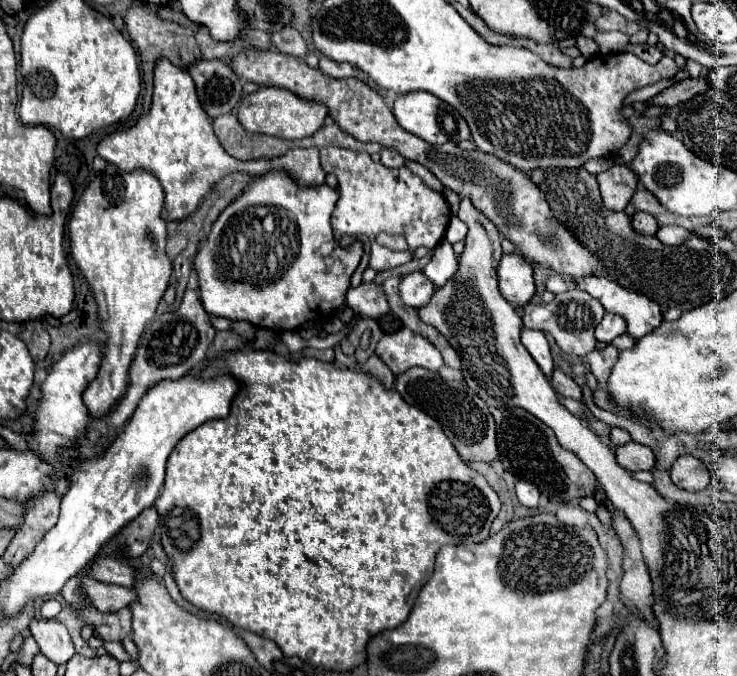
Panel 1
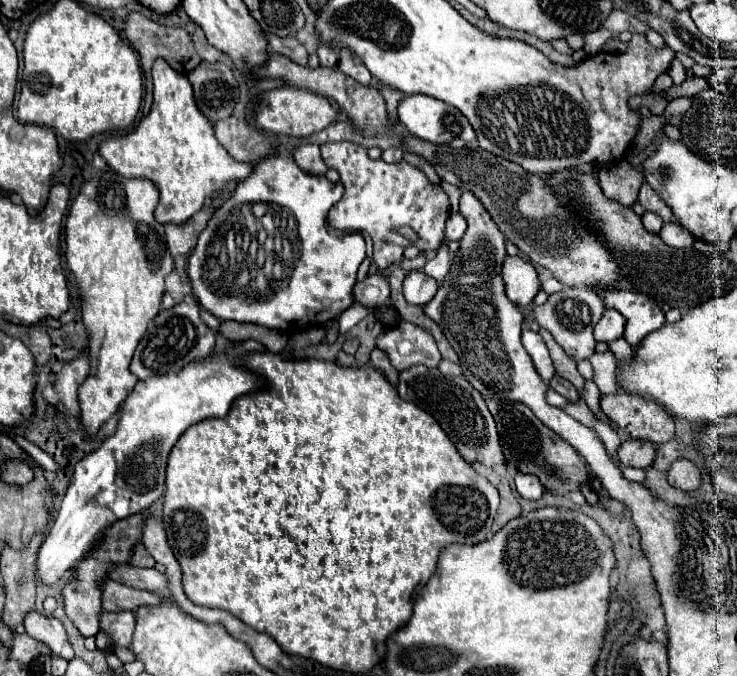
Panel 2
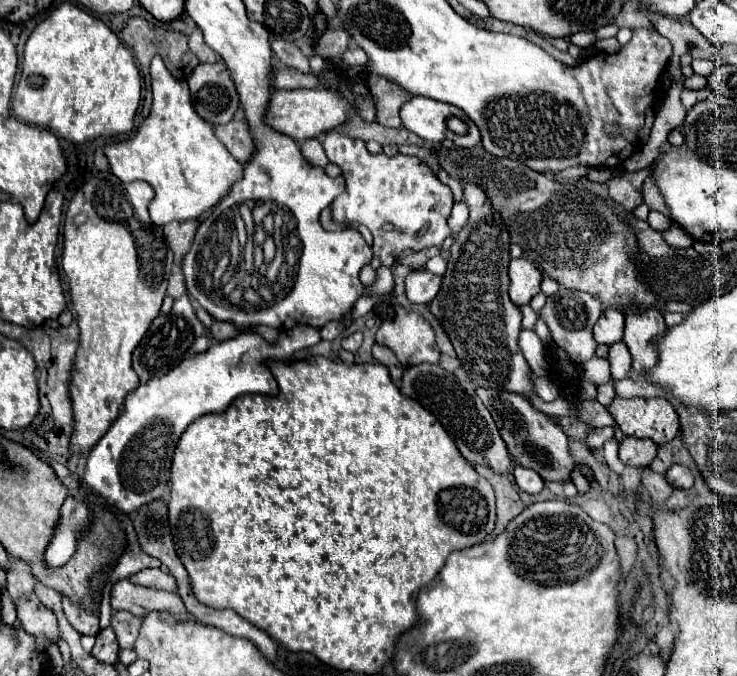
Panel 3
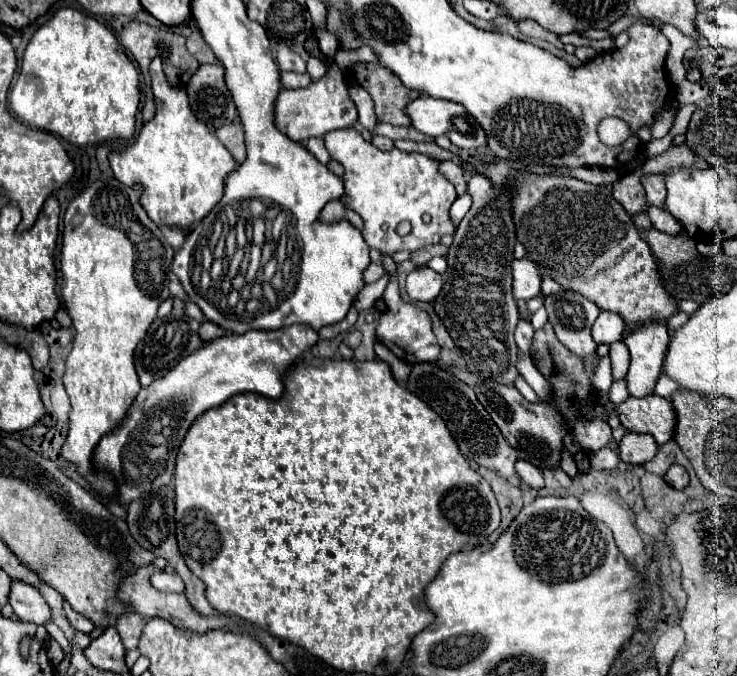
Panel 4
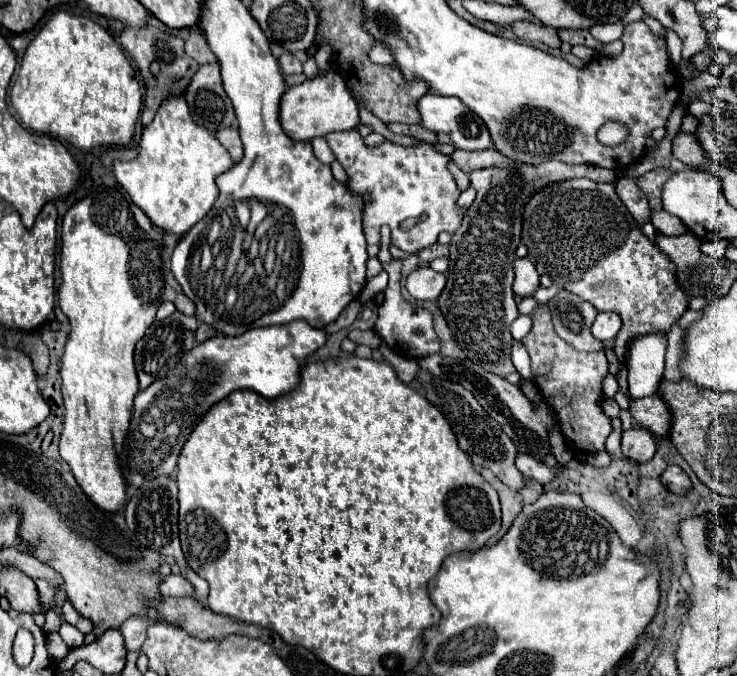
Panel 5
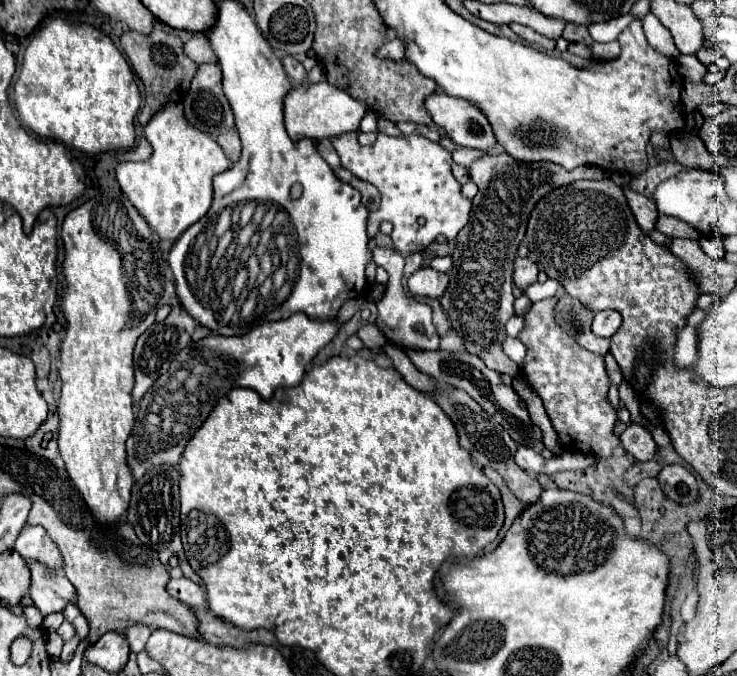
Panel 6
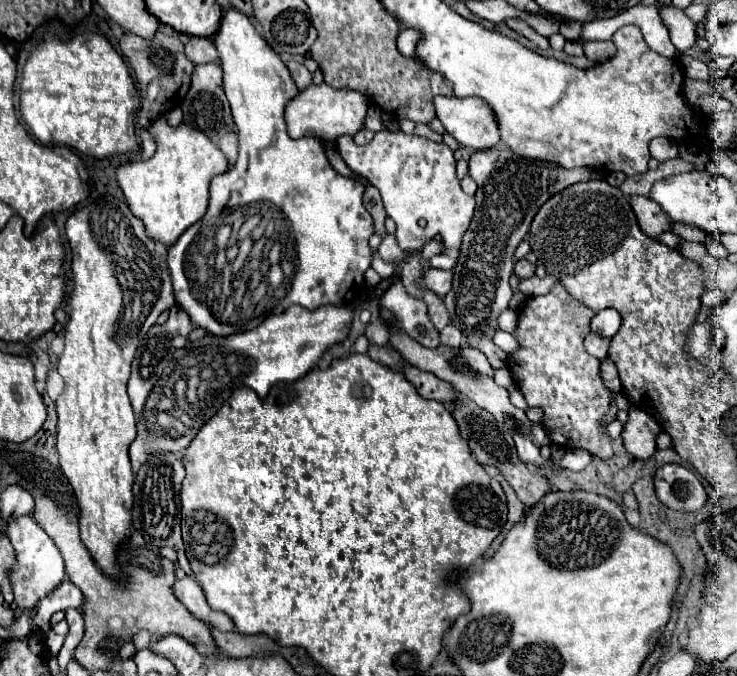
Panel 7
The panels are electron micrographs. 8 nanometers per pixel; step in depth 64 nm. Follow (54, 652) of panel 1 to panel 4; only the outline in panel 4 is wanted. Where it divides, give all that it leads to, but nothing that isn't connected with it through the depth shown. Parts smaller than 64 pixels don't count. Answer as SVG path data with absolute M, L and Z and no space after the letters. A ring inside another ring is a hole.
M16 580L10 588L10 604L14 608L14 614L22 622L44 626L52 620L50 606L44 602L40 592L34 586L24 584L20 580Z

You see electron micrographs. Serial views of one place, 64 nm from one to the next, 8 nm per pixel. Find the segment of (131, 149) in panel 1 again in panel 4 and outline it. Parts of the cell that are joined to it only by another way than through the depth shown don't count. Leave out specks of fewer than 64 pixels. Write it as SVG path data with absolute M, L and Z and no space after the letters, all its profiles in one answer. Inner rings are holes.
M158 56L150 64L150 78L156 102L154 118L142 126L132 146L110 152L108 160L114 176L122 184L144 186L144 210L158 226L190 228L218 204L224 194L224 180L238 164L208 126L196 120L186 90L172 88L168 80L164 80L164 68ZM310 138L310 140L306 142L306 148L308 148L308 152L310 152L320 164L328 164L328 162L330 162L330 154L328 154L322 138Z

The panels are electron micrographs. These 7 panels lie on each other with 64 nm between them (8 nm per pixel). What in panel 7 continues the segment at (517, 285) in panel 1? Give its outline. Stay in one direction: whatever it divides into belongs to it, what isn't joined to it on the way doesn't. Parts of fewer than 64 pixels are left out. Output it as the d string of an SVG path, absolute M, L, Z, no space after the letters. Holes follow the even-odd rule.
M526 258L518 260L516 266L514 266L514 274L520 278L520 280L526 280L526 278L532 278L534 276L534 270L536 270L536 264L528 262Z

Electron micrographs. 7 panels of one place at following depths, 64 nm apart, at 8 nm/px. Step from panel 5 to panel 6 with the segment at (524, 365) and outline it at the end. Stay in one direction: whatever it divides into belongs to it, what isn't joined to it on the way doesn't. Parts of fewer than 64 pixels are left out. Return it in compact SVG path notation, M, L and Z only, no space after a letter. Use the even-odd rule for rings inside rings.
M506 336L506 340L504 340L504 352L508 352L508 356L510 356L510 358L520 366L520 370L522 370L524 358L526 358L526 346L524 346L518 338Z

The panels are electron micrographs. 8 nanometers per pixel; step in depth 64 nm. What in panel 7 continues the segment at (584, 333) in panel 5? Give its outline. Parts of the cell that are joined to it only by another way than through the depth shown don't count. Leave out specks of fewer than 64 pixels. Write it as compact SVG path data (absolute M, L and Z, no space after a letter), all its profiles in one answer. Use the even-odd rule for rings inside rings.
M592 332L584 338L584 348L586 348L592 356L596 356L596 358L600 358L600 360L608 354L608 346L610 346L610 340L608 340L608 338L596 336L596 334L592 334Z

